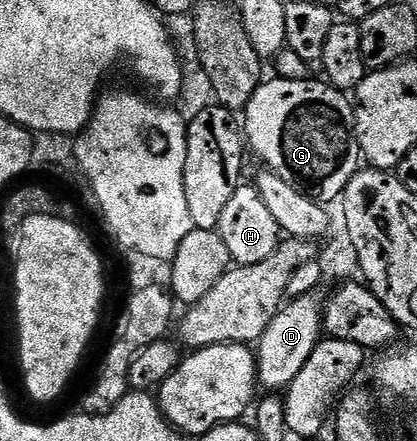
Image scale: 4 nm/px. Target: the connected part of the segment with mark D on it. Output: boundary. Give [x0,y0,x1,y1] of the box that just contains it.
[256,295,324,390]

